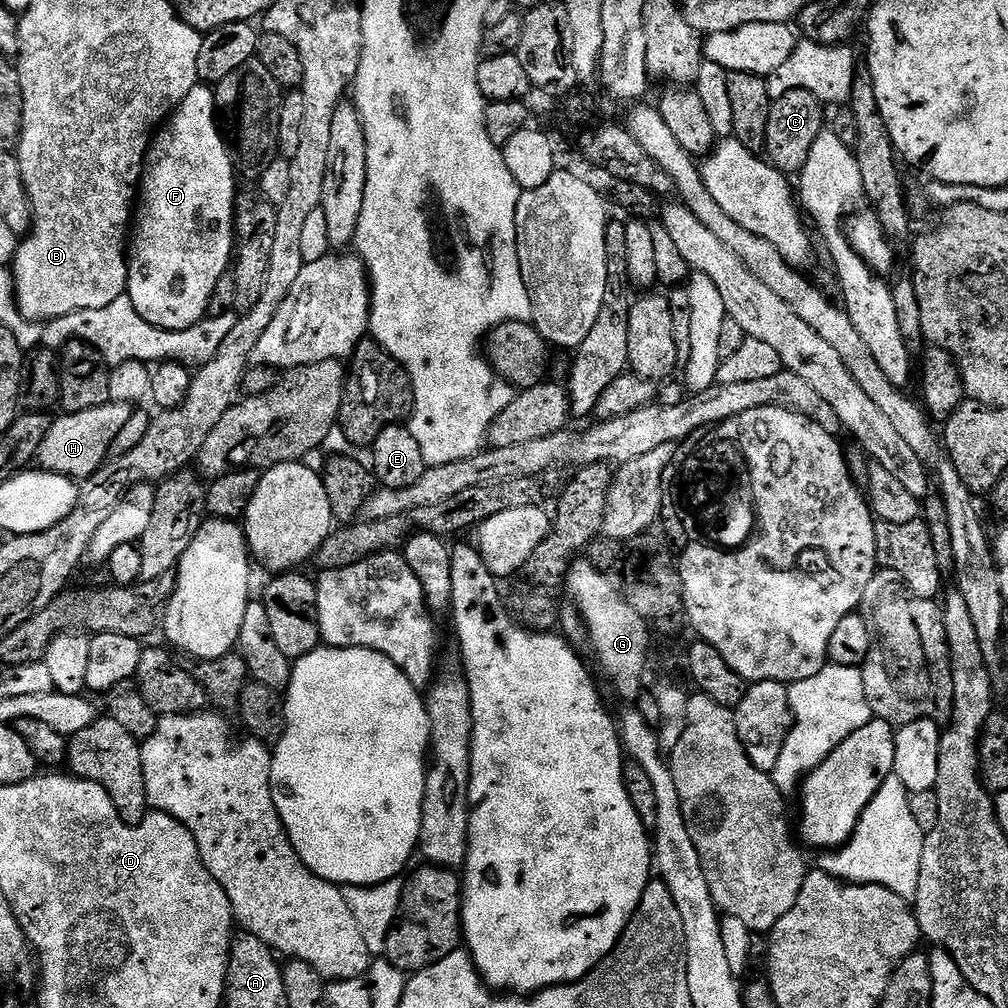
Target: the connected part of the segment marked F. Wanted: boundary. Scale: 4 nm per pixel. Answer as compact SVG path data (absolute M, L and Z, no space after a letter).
M197 82L194 90L182 98L182 102L176 107L170 122L155 133L150 145L150 154L144 159L144 174L138 189L138 207L134 212L134 231L130 236L130 263L128 266L128 287L126 295L132 301L135 310L148 323L155 327L166 329L166 331L182 332L187 327L194 326L199 320L206 316L210 294L214 294L214 286L229 271L234 260L234 249L236 246L236 198L238 195L238 173L232 167L232 159L228 153L228 147L224 144L224 138L218 123L218 109L216 107L216 94L209 85Z

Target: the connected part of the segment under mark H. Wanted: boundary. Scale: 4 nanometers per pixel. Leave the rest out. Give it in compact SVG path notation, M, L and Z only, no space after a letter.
M113 400L102 406L94 406L94 410L57 415L50 426L50 434L46 434L40 447L39 467L71 476L80 482L87 480L104 467L109 459L110 442L114 442L114 437L122 431L122 425L130 419L133 410L133 405Z

